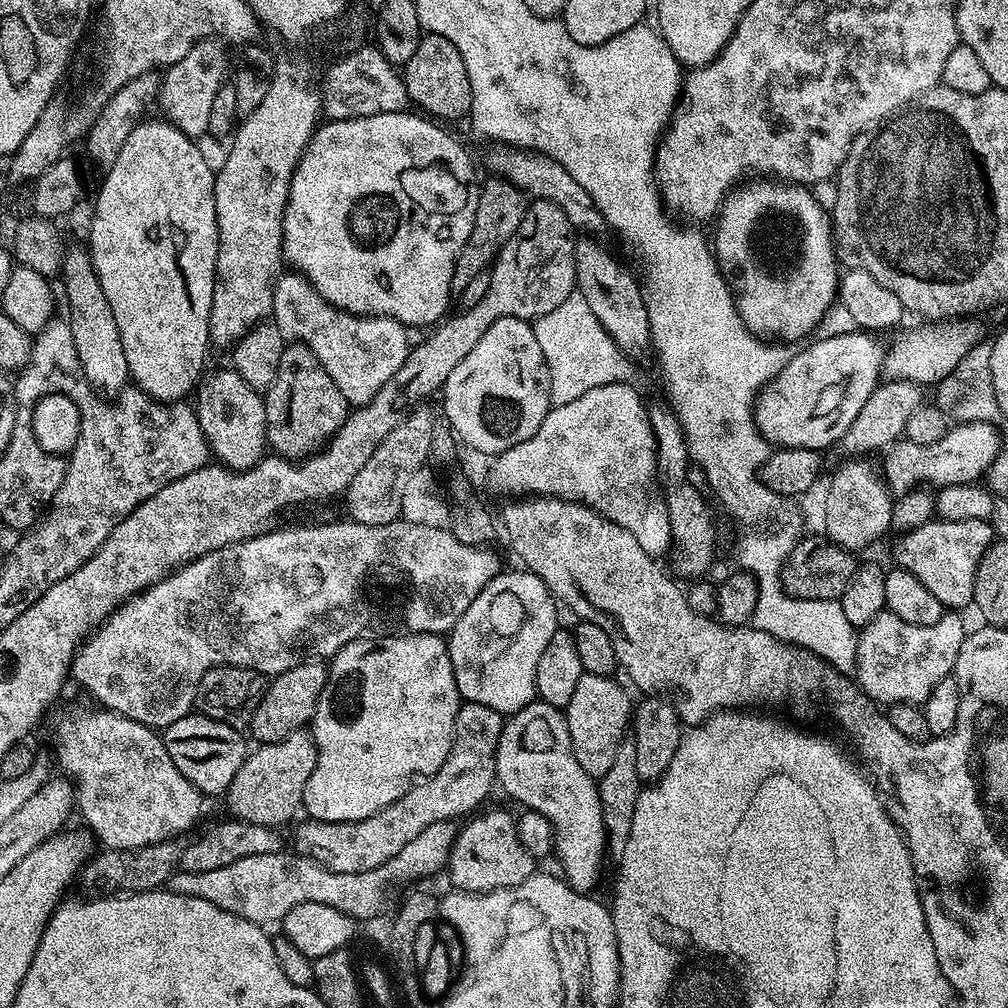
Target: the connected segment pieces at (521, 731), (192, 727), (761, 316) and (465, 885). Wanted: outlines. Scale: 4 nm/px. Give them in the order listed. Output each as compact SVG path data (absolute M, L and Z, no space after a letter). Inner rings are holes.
M535 700L515 713L499 738L496 774L499 785L525 809L542 813L560 830L586 830L586 838L598 838L598 850L607 849L599 785L574 758L567 717L561 709Z
M201 714L178 718L178 722L162 732L164 745L174 766L178 766L181 774L205 797L227 793L230 782L234 782L234 774L238 774L250 751L249 745L244 745L240 736L237 729Z
M756 178L729 192L714 220L714 255L735 293L736 311L753 336L768 342L802 339L838 300L841 273L836 272L838 261L832 239L832 221L825 205L823 208L808 192L811 191L799 184Z
M500 808L483 812L473 815L467 821L469 824L457 831L448 859L446 876L452 879L451 887L462 892L493 892L499 888L513 888L526 882L537 871L537 861L518 838L516 816Z

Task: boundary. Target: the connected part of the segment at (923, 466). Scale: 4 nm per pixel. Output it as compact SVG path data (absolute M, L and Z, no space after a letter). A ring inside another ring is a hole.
M982 420L960 422L949 427L944 437L935 444L919 444L910 442L907 438L897 440L882 456L882 473L889 491L893 497L899 498L921 486L931 486L939 490L955 484L983 481L1002 447L996 427L995 423Z

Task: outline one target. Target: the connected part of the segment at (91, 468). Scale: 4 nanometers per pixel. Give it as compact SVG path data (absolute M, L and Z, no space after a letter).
M135 391L127 392L119 397L121 400L114 406L107 399L102 404L96 404L96 400L76 401L80 408L80 433L75 447L68 454L66 474L62 486L56 491L52 514L47 513L36 524L40 536L48 536L48 544L52 544L60 554L60 579L85 564L110 536L114 526L139 504L164 489L170 481L176 481L209 463L211 448L191 403L176 402L169 406L165 401L153 400Z

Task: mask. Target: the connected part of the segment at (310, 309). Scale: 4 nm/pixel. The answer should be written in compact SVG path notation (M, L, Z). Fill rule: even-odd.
M288 270L276 282L271 319L282 330L285 341L307 344L322 362L326 374L334 378L334 386L342 390L349 405L370 402L406 362L410 351L405 325L386 316L357 316L336 308L314 285L295 270Z

